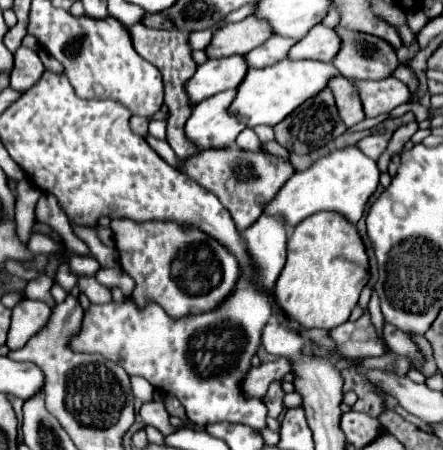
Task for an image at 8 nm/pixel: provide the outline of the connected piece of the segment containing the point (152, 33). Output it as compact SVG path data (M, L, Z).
M142 24L128 28L128 32L130 32L130 38L132 38L134 50L162 72L164 92L166 92L164 104L170 110L168 132L166 132L168 144L172 146L172 150L176 152L176 156L182 158L182 160L190 158L190 156L196 156L200 150L184 134L184 124L186 124L186 120L192 114L192 102L190 102L188 94L186 94L184 86L186 86L188 78L196 72L196 62L192 58L192 48L190 48L190 42L188 42L188 34L184 34L180 30L152 30L152 28L146 28Z

